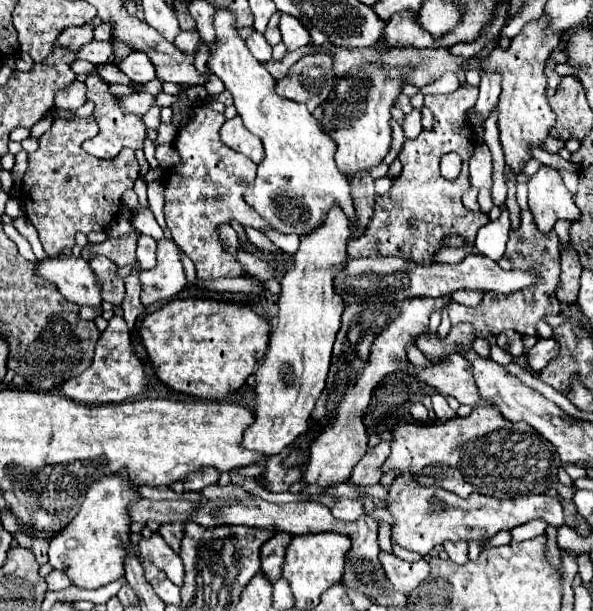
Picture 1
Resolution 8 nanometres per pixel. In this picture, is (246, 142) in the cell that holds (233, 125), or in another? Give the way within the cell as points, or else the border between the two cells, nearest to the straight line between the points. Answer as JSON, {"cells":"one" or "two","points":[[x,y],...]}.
{"cells":"one","points":[[238,132]]}

